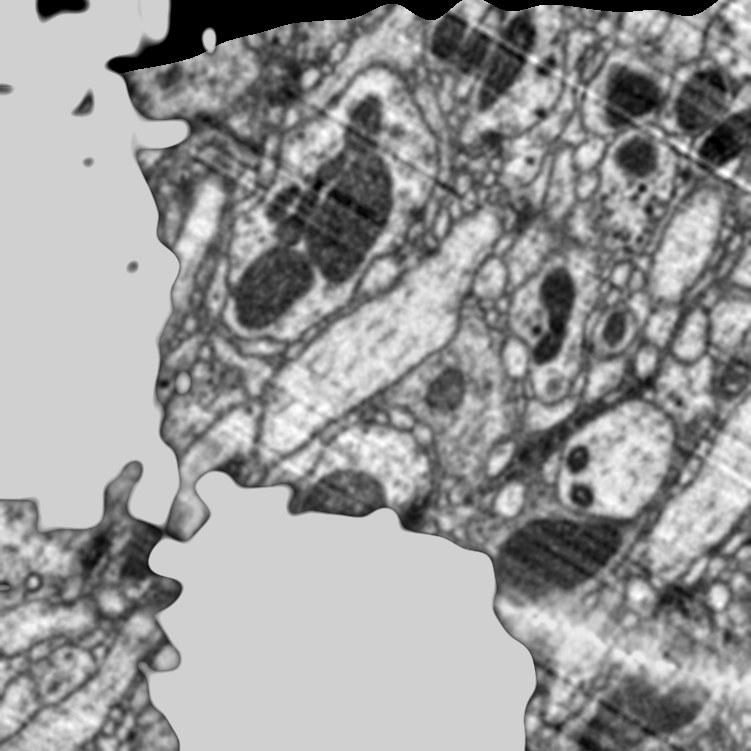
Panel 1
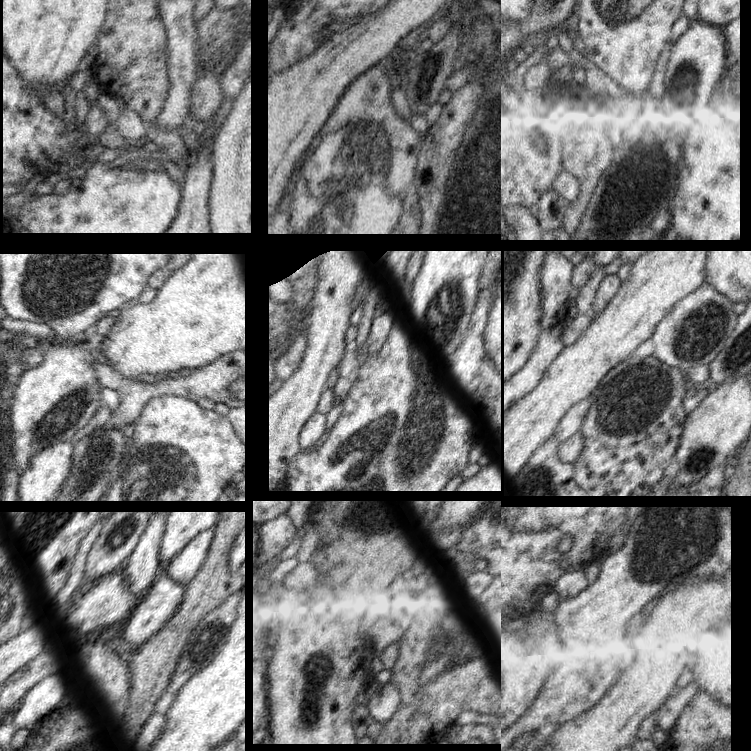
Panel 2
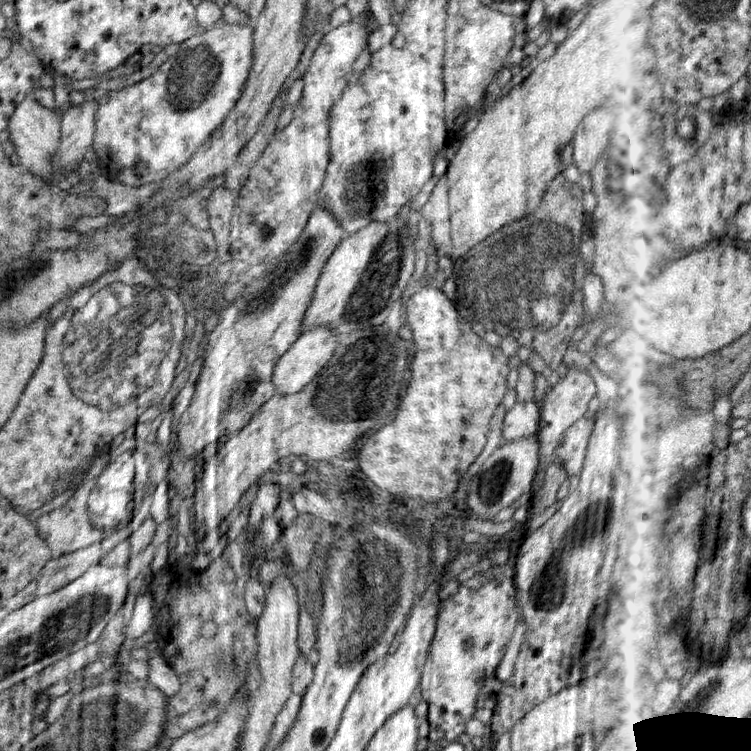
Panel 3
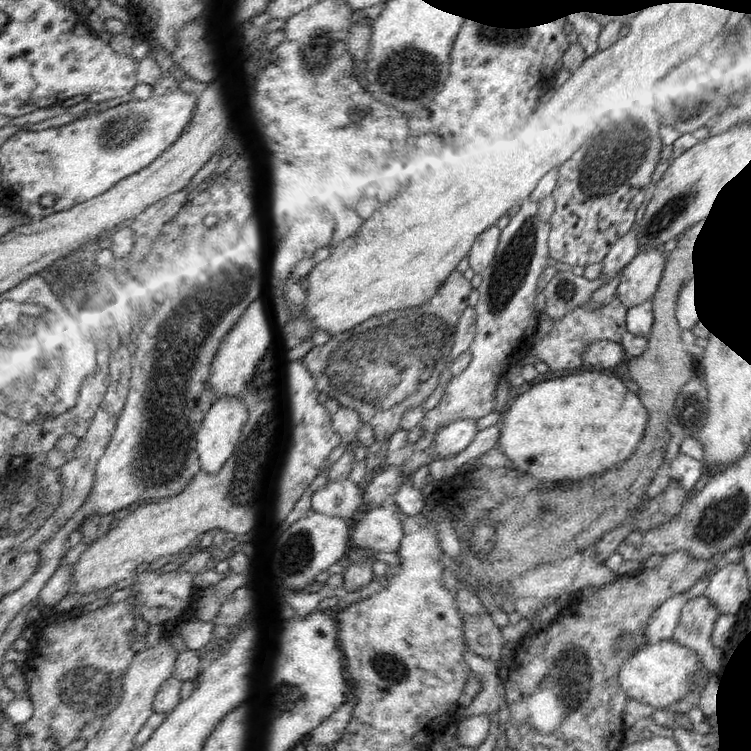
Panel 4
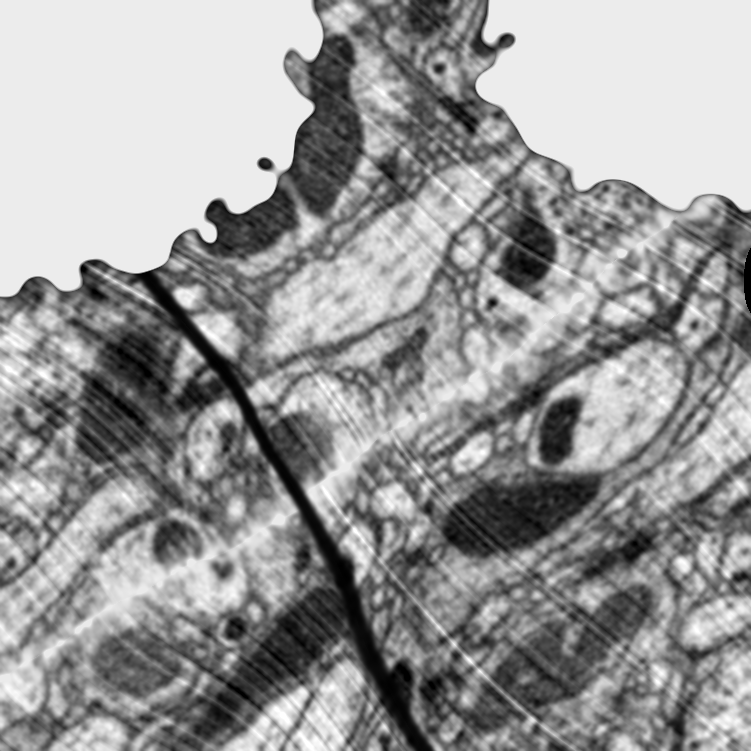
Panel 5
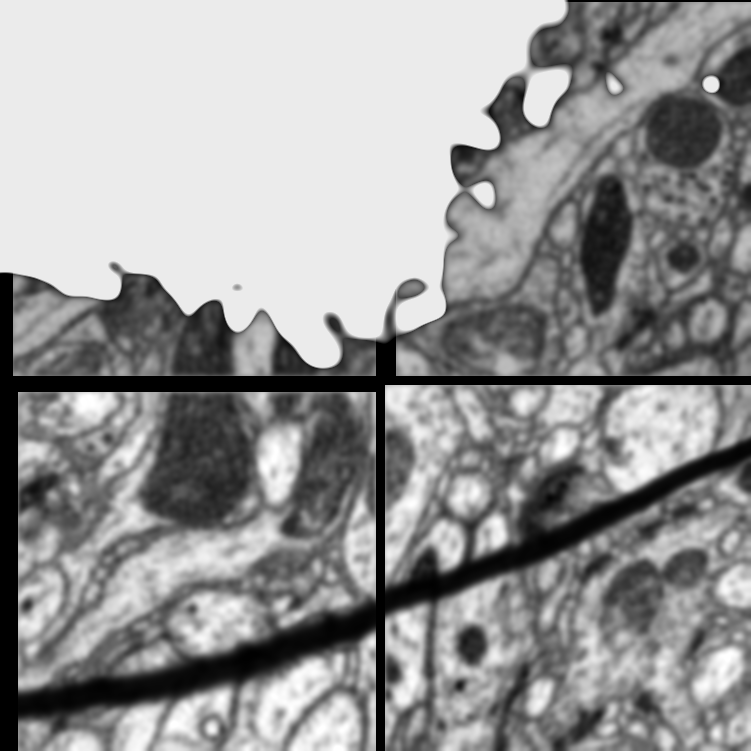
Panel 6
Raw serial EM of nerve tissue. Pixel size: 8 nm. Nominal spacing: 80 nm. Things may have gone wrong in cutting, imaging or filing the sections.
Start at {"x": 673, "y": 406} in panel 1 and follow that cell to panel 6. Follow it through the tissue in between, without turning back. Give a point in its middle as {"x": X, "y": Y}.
{"x": 745, "y": 319}

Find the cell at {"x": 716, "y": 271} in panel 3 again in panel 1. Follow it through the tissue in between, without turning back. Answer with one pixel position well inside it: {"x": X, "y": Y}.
{"x": 613, "y": 466}

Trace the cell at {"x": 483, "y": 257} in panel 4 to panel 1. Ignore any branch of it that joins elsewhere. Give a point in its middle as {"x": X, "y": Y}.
{"x": 490, "y": 280}

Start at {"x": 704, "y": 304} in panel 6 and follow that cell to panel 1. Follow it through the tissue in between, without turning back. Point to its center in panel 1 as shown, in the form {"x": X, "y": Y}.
{"x": 604, "y": 375}

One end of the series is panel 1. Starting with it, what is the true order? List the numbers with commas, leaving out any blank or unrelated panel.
1, 5, 2, 6, 4, 3

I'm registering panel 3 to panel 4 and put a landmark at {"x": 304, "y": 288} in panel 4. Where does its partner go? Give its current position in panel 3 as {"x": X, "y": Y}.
{"x": 414, "y": 228}

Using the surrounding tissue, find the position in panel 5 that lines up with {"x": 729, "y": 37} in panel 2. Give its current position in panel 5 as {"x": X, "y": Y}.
{"x": 388, "y": 529}

